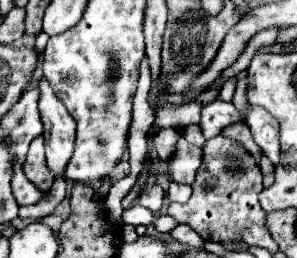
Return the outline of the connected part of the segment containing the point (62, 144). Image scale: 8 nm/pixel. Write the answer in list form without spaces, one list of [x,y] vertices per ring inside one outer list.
[[[45,78],[39,82],[41,92],[41,118],[45,124],[45,152],[47,152],[47,166],[53,178],[65,178],[65,168],[73,156],[73,142],[75,142],[75,122],[71,114],[65,110],[63,102],[53,94],[53,88]]]

